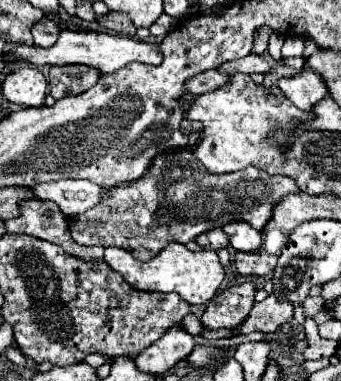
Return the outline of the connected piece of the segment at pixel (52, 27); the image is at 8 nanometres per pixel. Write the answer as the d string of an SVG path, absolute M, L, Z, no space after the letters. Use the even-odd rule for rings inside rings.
M50 18L38 20L32 28L34 44L40 46L40 48L50 48L58 40L58 34L60 34L60 26Z

